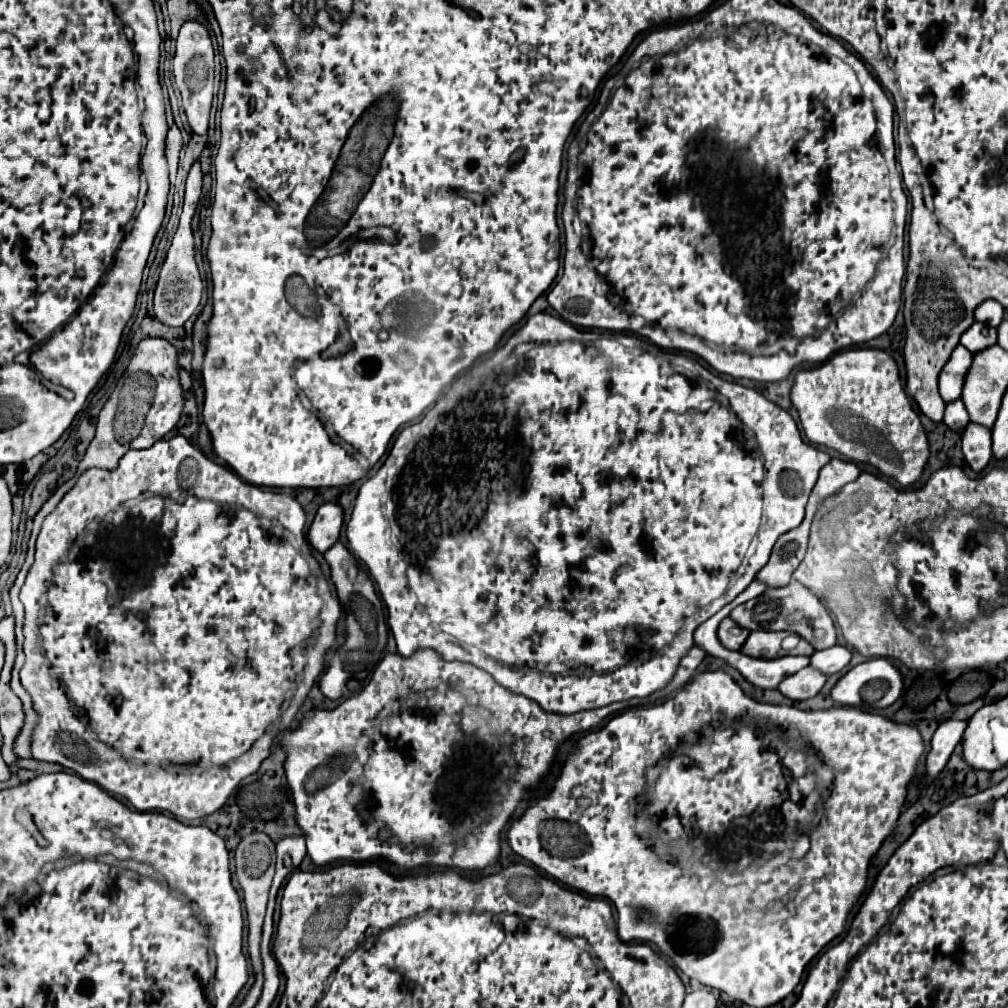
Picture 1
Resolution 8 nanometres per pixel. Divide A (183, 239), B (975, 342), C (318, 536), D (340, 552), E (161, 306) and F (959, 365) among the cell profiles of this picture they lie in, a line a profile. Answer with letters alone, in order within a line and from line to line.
A E
B
C
D
F

